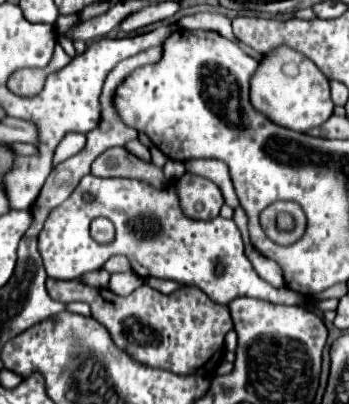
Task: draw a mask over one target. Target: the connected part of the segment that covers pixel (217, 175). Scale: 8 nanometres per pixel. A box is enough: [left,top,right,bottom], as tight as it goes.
[185,159,240,208]

